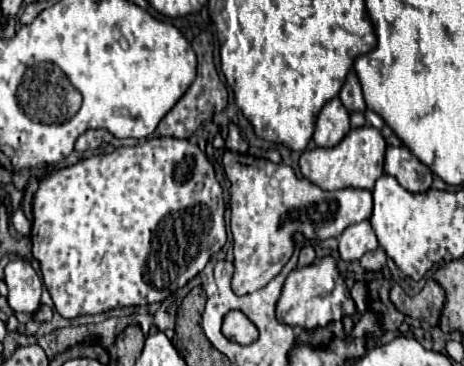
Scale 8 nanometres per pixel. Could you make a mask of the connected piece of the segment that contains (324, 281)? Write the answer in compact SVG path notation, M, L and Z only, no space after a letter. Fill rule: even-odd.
M322 256L320 260L304 266L304 268L294 268L282 288L282 296L276 306L276 316L284 324L290 326L302 326L306 330L316 328L316 326L326 326L328 322L334 320L334 304L354 304L350 300L350 292L346 288L346 282L340 278L336 260L332 256Z

